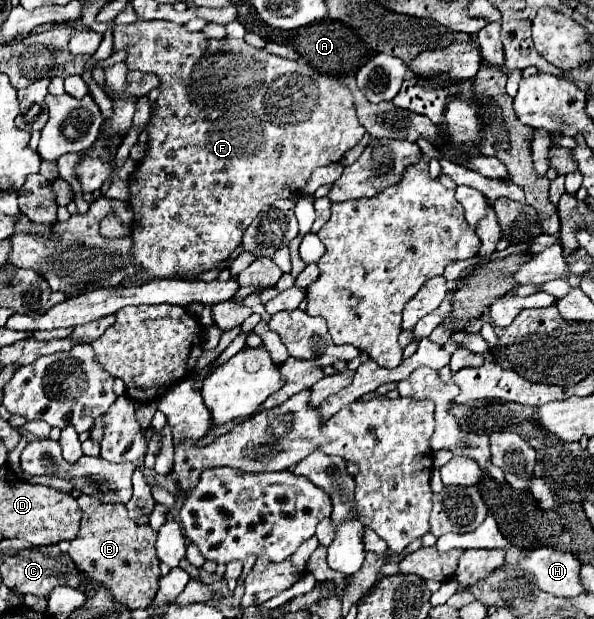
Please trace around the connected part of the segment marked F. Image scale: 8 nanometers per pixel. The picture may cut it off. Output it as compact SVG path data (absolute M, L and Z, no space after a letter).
M137 19L135 23L129 23L129 25L115 25L115 29L113 29L113 53L117 53L117 51L127 53L127 59L125 59L127 69L153 73L161 81L159 83L161 93L159 93L159 97L151 109L151 121L147 127L149 151L147 151L145 159L135 167L135 171L131 173L131 179L129 179L129 191L131 191L129 203L131 203L133 213L135 213L135 219L133 219L133 239L135 239L133 257L135 257L135 263L141 265L141 271L135 277L125 279L121 285L141 285L141 283L151 281L151 279L177 279L177 277L187 279L189 275L207 271L207 269L219 265L221 261L229 259L231 253L241 245L243 231L261 213L261 207L271 205L277 199L293 197L299 191L303 191L309 175L317 167L339 161L347 149L355 147L361 141L361 137L365 133L365 129L357 121L353 95L351 95L349 87L345 87L345 83L341 83L337 77L319 73L317 69L313 69L305 61L291 61L291 59L271 55L265 49L255 49L255 47L247 45L243 39L217 41L217 39L205 37L203 31L191 33L191 31L187 31L185 25L177 25L171 21Z

